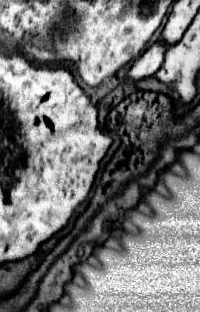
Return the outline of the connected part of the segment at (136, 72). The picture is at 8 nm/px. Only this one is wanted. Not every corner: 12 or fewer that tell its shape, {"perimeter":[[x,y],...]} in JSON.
{"perimeter":[[165,40],[153,42],[131,66],[127,78],[141,80],[161,68]]}

